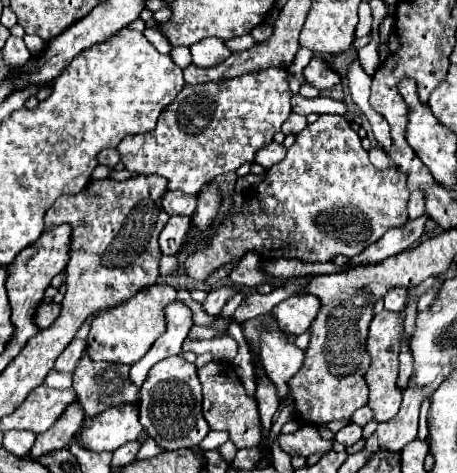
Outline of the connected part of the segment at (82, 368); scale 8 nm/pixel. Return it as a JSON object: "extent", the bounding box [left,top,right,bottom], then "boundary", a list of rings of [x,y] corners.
{"extent":[72,350,138,416],"boundary":[[[84,350],[82,358],[78,360],[72,380],[74,380],[74,390],[78,394],[78,404],[84,408],[86,416],[96,416],[102,410],[110,406],[118,406],[122,402],[138,402],[138,388],[130,382],[128,378],[130,366],[126,364],[114,364],[114,362],[94,362],[88,352]]]}

